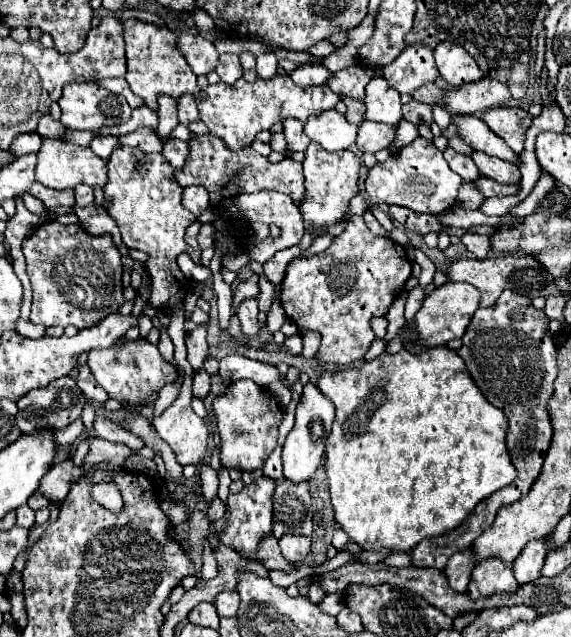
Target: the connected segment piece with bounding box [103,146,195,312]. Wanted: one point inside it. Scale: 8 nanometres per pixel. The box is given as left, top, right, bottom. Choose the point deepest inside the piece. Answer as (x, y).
(144, 199)

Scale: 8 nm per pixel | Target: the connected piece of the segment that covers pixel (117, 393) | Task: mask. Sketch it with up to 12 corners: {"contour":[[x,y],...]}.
{"contour":[[147,338],[91,350],[97,384],[129,412],[179,378]]}

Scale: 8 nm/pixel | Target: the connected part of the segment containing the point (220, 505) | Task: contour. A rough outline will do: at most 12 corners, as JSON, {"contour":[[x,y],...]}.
{"contour":[[219,496],[207,508],[209,520],[219,520],[225,516],[225,502]]}

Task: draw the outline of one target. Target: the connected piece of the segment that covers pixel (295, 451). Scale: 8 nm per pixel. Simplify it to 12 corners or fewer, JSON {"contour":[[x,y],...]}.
{"contour":[[307,382],[283,444],[283,476],[313,478],[335,406]]}

